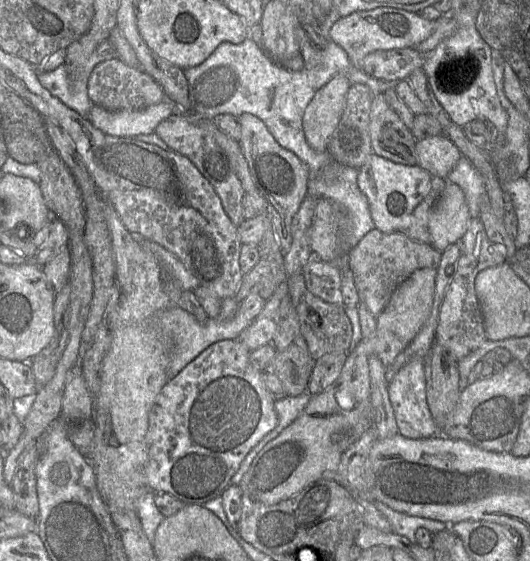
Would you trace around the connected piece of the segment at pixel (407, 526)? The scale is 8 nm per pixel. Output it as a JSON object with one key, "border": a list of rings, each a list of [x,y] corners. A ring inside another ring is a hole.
{"border":[[[375,502],[374,505],[388,519],[392,530],[406,537],[411,543],[415,543],[415,533],[419,528],[428,529],[433,534],[448,528],[448,525],[441,521],[407,515],[390,508],[382,502]]]}

